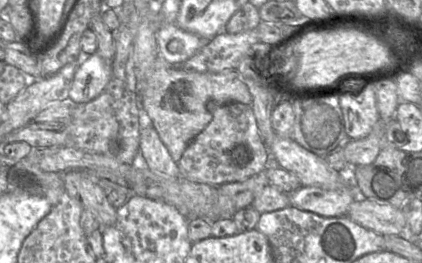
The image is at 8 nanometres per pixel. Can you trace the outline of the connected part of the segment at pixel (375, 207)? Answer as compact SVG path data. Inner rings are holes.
M356 198L345 216L382 236L399 236L406 231L406 221L400 209L365 198Z

